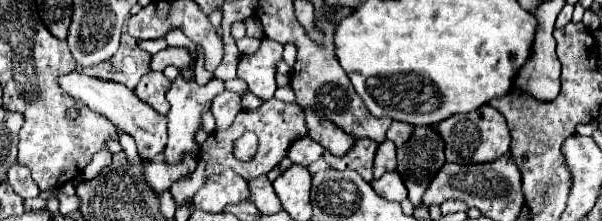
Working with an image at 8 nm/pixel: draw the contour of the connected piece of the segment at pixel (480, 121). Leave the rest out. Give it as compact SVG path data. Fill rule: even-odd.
M485 104L483 108L469 112L469 114L455 114L447 120L443 120L437 126L437 132L445 144L445 156L447 162L459 162L459 164L481 164L481 162L491 162L497 160L499 156L505 156L509 152L511 136L509 128L503 120L503 116Z

